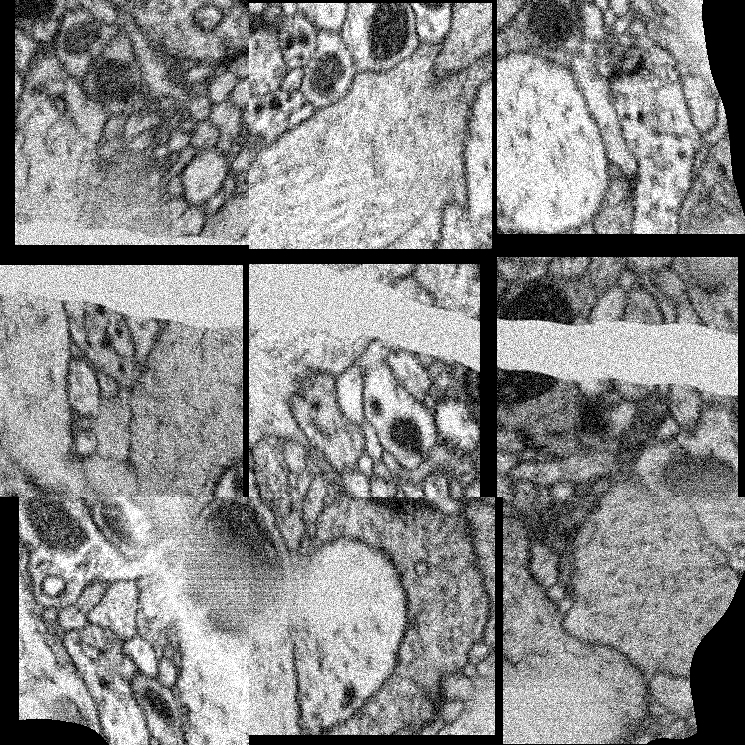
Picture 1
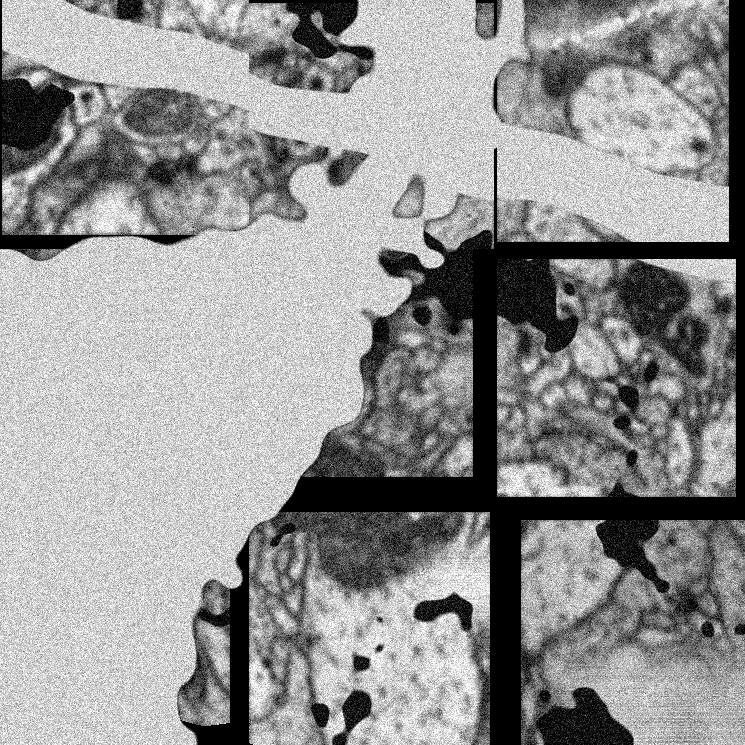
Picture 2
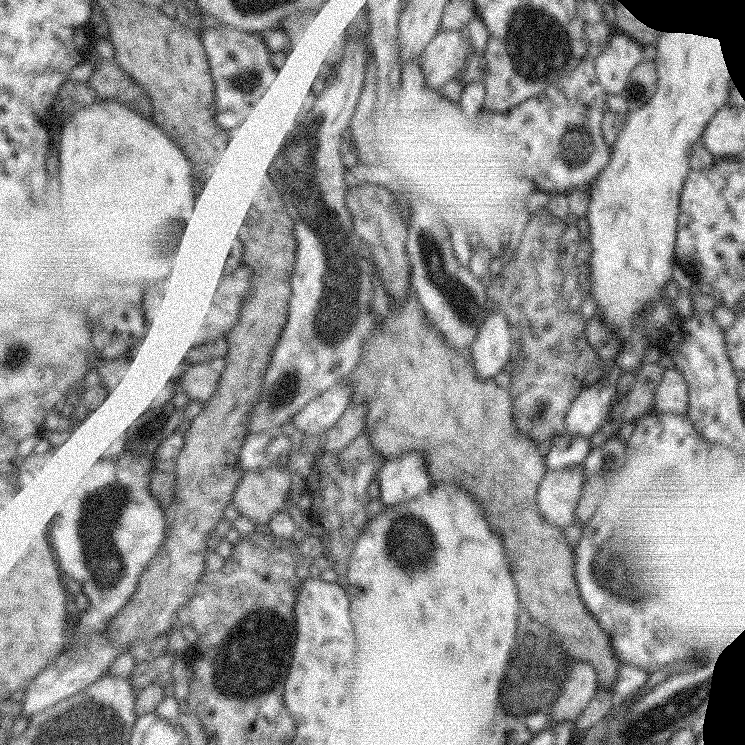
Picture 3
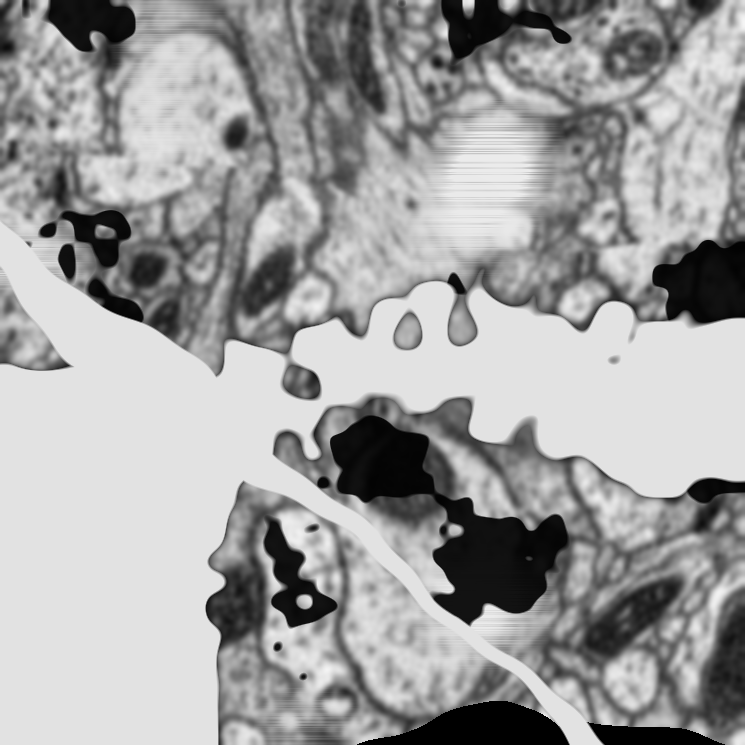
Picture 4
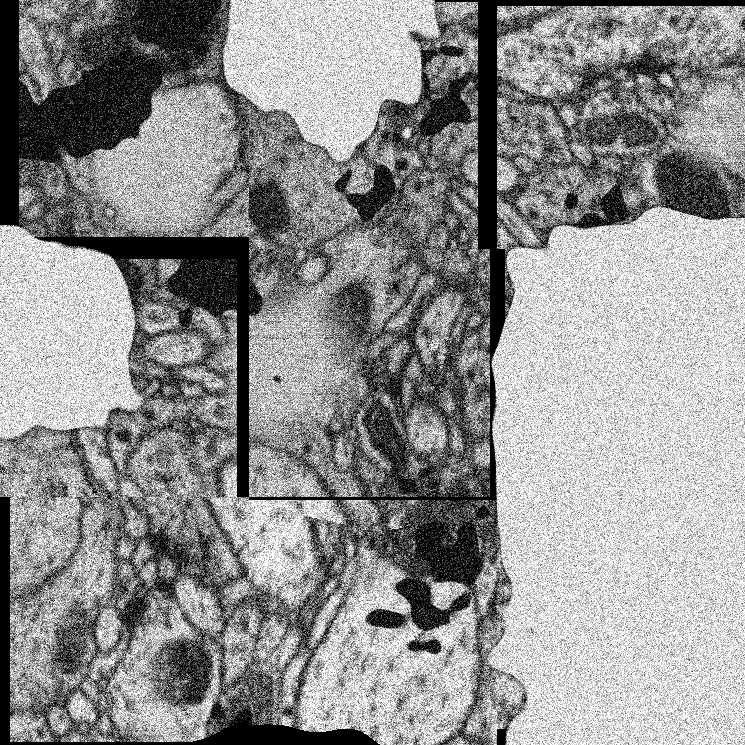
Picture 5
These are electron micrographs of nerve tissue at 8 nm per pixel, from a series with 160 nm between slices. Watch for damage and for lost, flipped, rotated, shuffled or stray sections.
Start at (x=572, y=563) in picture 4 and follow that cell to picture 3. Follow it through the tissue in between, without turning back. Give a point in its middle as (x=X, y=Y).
(x=579, y=689)

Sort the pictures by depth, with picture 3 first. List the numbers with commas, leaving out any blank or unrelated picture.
3, 4, 1, 2, 5

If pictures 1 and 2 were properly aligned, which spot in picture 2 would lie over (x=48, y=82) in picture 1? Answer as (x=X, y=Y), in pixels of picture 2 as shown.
(x=99, y=113)

